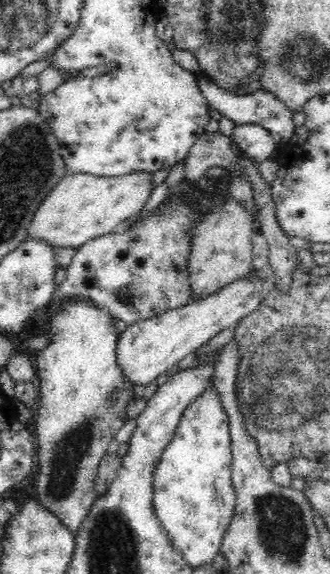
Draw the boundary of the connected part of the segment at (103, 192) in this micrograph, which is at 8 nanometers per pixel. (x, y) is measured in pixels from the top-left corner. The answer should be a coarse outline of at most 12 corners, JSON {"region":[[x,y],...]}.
{"region":[[77,173],[51,190],[28,237],[79,250],[137,217],[153,174]]}

